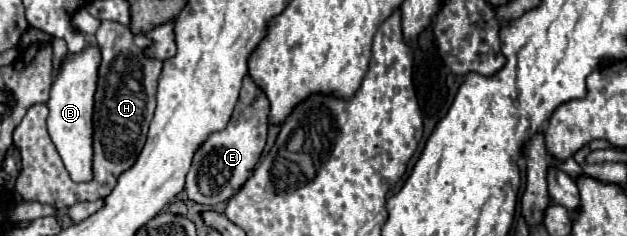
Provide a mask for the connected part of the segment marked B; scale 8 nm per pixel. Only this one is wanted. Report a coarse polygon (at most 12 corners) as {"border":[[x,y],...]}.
{"border":[[99,49],[67,57],[47,101],[49,137],[77,183],[93,179]]}

